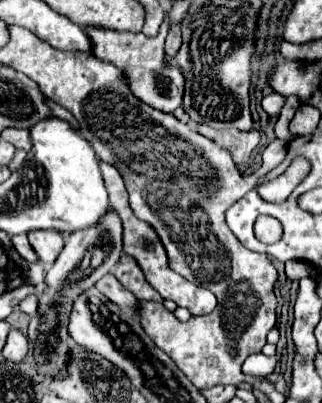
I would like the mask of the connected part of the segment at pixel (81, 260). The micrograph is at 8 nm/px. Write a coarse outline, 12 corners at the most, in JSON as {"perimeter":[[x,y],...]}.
{"perimeter":[[116,211],[68,233],[28,327],[36,369],[68,365],[74,299],[122,255]]}

